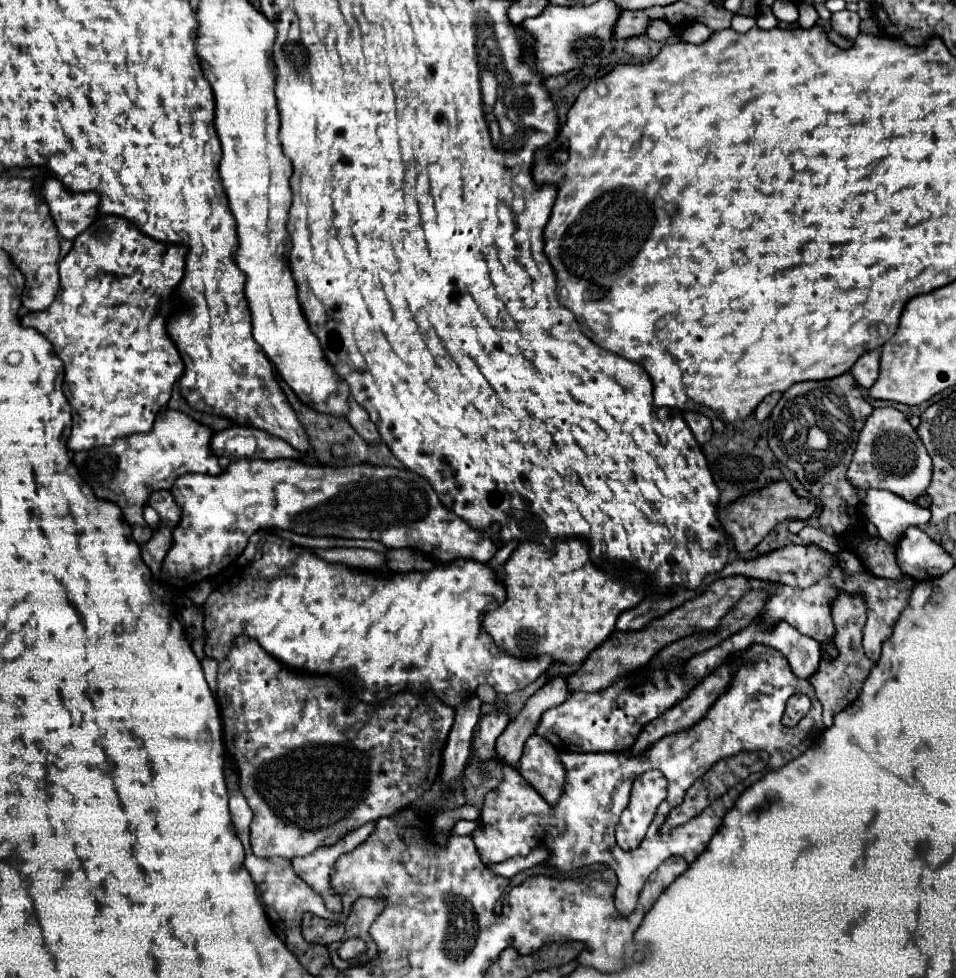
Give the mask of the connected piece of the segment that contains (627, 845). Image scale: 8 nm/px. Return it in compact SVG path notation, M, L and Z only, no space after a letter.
M648 770L634 780L630 804L622 812L616 828L616 840L622 850L634 850L642 842L656 808L664 798L666 778L660 770Z

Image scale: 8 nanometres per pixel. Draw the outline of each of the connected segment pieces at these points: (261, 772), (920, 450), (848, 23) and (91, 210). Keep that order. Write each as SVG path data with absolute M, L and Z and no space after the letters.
M244 634L236 636L234 646L228 652L226 660L218 664L216 696L218 696L222 720L224 720L224 742L226 742L228 756L232 758L232 762L240 774L240 790L246 796L246 802L254 812L254 818L250 824L250 842L252 842L252 850L256 856L296 858L296 856L306 856L306 854L314 852L318 846L336 844L342 836L360 828L362 824L376 822L378 818L384 818L384 816L392 816L400 808L414 804L436 782L444 748L416 748L416 744L444 746L448 732L452 728L452 722L454 722L454 708L440 704L440 700L436 696L432 696L432 692L424 692L424 694L398 692L394 698L384 700L384 704L364 704L358 698L344 696L346 690L348 688L342 686L340 680L324 680L324 676L296 676L296 672L288 672L288 668L284 668L284 664L278 664L278 660L274 656L266 654L266 650L262 650L262 646L254 638L244 636Z
M874 408L874 412L868 416L858 436L858 448L854 452L852 464L848 468L848 480L854 488L882 488L908 502L914 502L920 494L926 492L932 480L932 458L900 410Z
M854 10L834 12L832 18L830 18L830 22L832 22L832 28L834 28L838 34L842 34L844 38L850 38L850 40L854 40L856 34L860 32L860 30L858 30L860 18L858 18L858 14L856 14Z
M48 178L42 184L42 194L50 206L52 218L62 238L74 240L80 232L98 220L100 196L96 192L76 194L64 188L58 178Z

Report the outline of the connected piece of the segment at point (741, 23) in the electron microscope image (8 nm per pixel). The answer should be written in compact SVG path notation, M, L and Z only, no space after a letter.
M734 14L734 18L732 18L732 28L736 32L748 32L754 26L756 26L756 18L748 18L742 14Z

